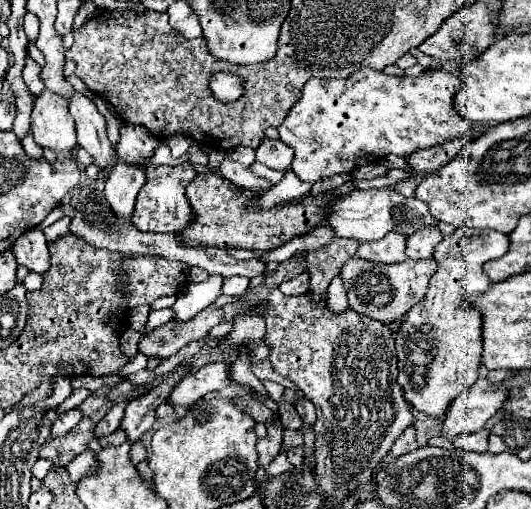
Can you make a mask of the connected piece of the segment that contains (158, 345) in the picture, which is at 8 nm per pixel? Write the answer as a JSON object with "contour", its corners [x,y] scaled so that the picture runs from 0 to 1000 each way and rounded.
{"contour":[[[388,603],[377,611],[377,619],[365,619],[358,635],[331,635],[328,627],[286,646],[279,658],[271,658],[260,674],[264,694],[290,705],[316,705],[331,697],[347,678],[380,666],[392,658],[392,650],[422,631],[418,603]]]}

